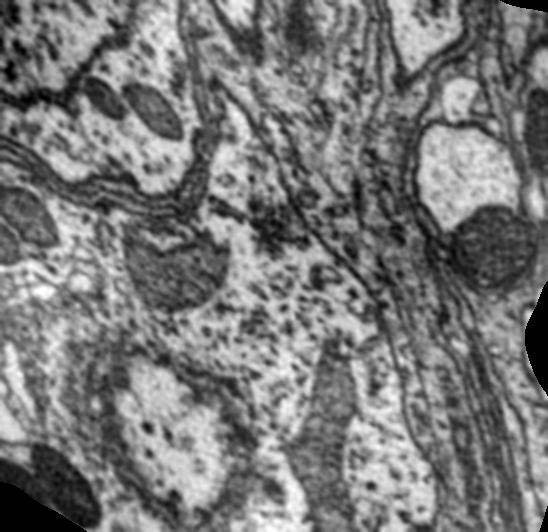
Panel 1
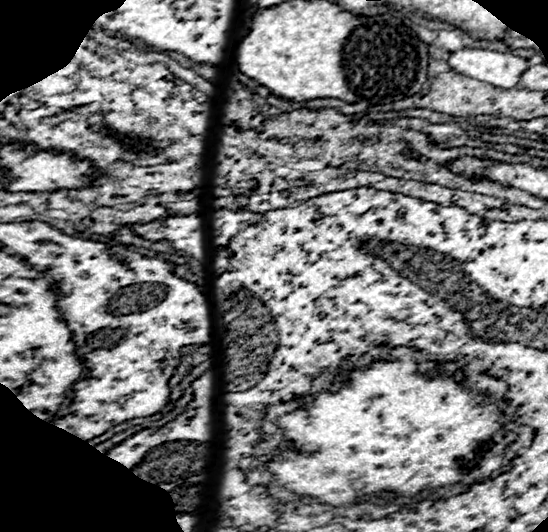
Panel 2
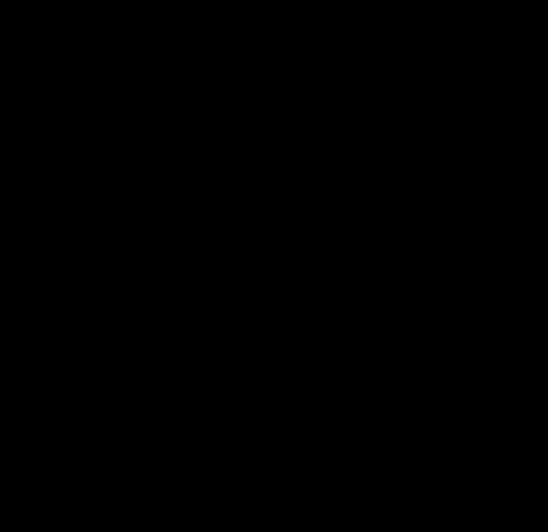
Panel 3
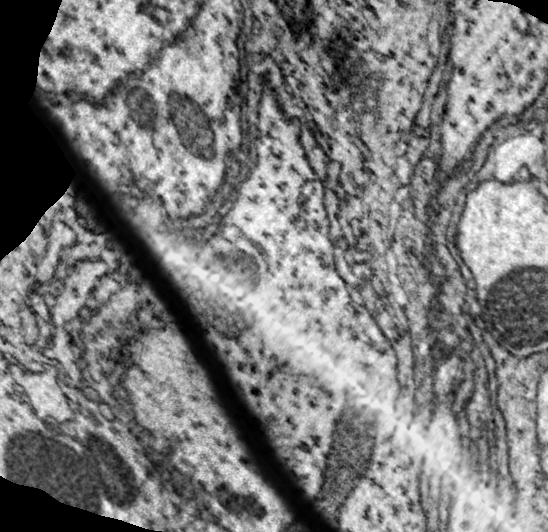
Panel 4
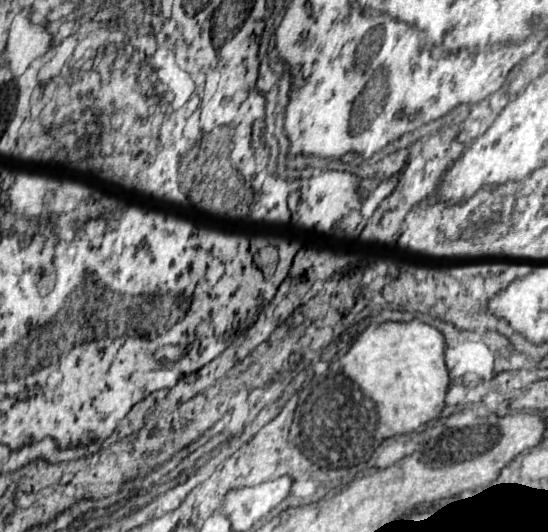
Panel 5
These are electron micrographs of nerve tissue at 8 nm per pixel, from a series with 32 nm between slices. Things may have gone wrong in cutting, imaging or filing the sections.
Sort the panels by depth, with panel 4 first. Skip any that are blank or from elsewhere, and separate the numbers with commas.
4, 2, 1, 5

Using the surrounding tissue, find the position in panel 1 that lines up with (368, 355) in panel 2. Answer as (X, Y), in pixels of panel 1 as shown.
(231, 382)

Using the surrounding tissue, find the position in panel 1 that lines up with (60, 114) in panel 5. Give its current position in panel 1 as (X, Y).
(77, 411)

